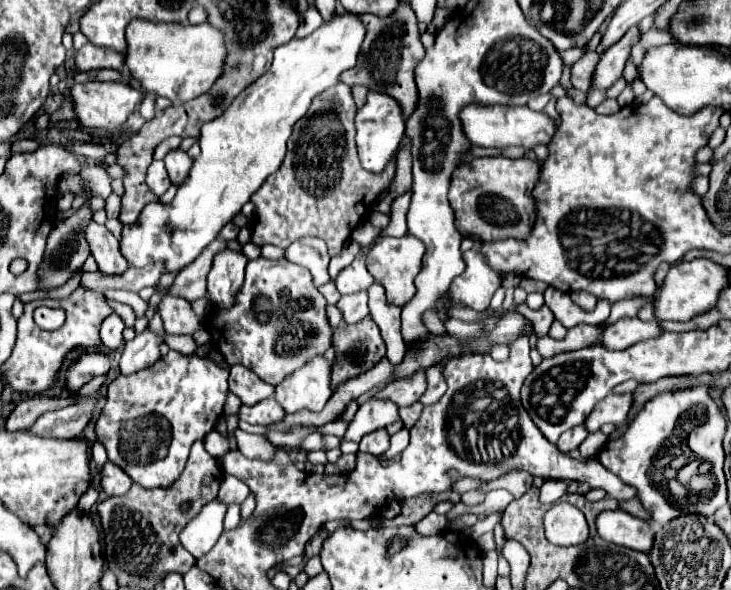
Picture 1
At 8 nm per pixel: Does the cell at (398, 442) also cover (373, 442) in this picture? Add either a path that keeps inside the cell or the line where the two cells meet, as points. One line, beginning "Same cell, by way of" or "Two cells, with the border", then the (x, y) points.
Two cells, with the border (379, 458), (389, 449), (391, 436)

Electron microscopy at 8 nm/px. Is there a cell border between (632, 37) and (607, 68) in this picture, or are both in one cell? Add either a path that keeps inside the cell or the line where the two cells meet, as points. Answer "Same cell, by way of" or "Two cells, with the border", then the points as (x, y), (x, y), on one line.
Same cell, by way of (605, 64)

